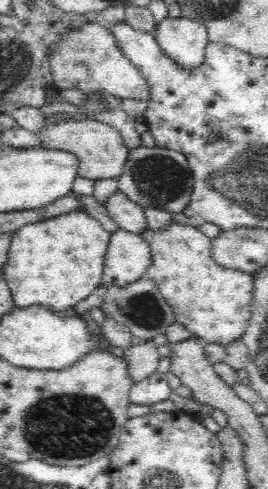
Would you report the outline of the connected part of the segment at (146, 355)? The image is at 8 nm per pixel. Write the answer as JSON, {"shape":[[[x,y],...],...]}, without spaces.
{"shape":[[[150,340],[125,350],[128,374],[133,383],[148,378],[157,371],[161,356],[156,348],[153,340]]]}

